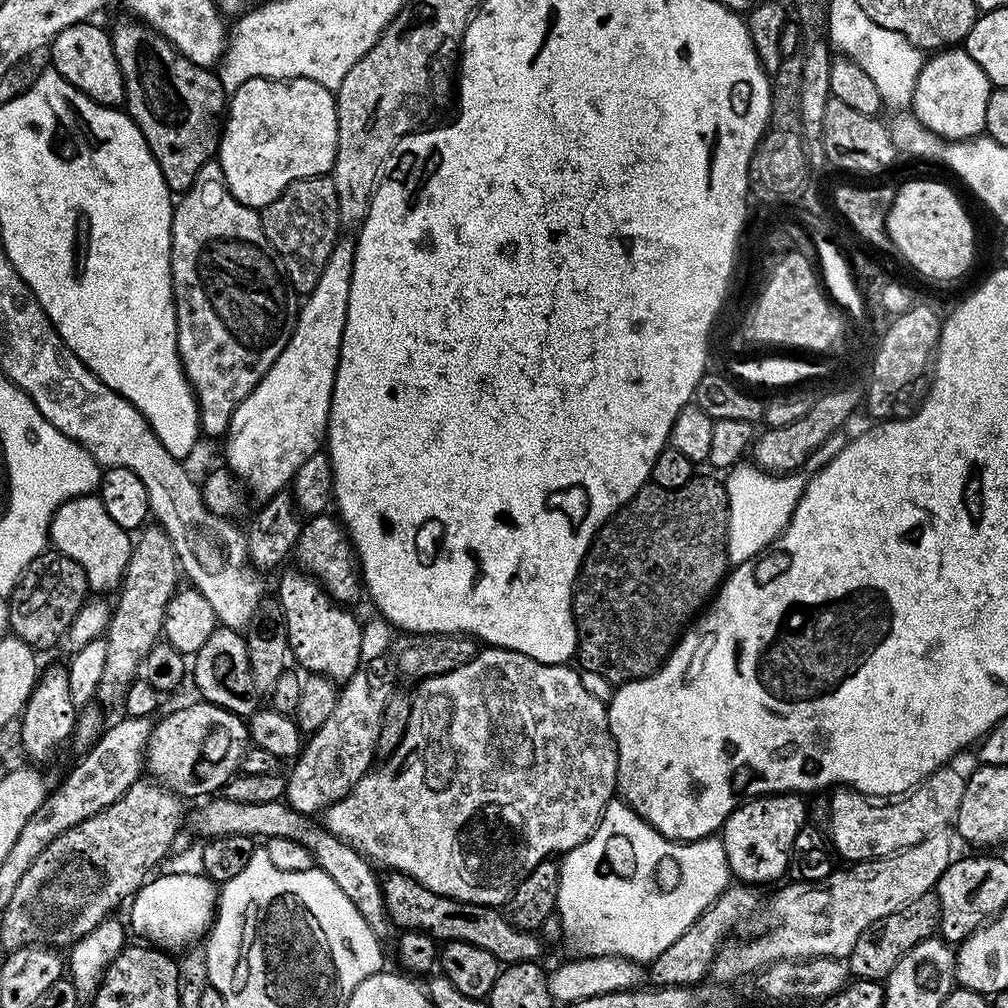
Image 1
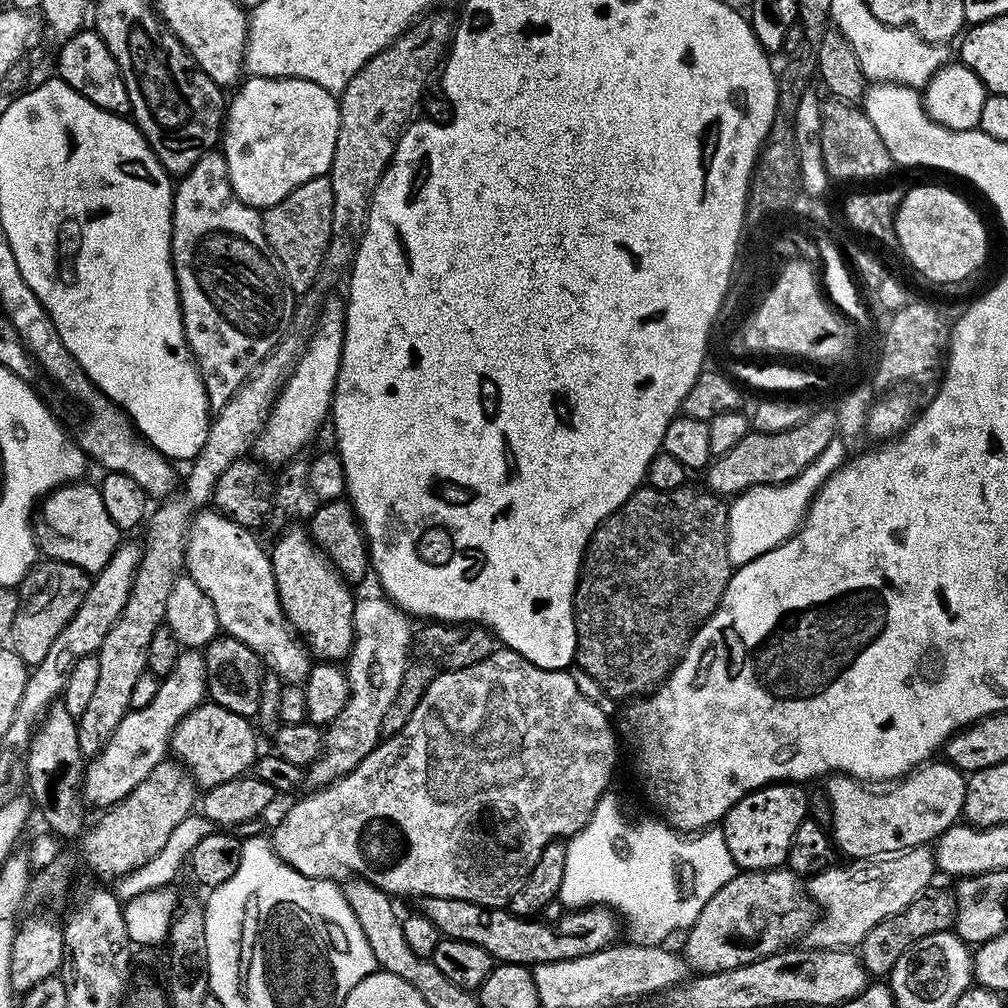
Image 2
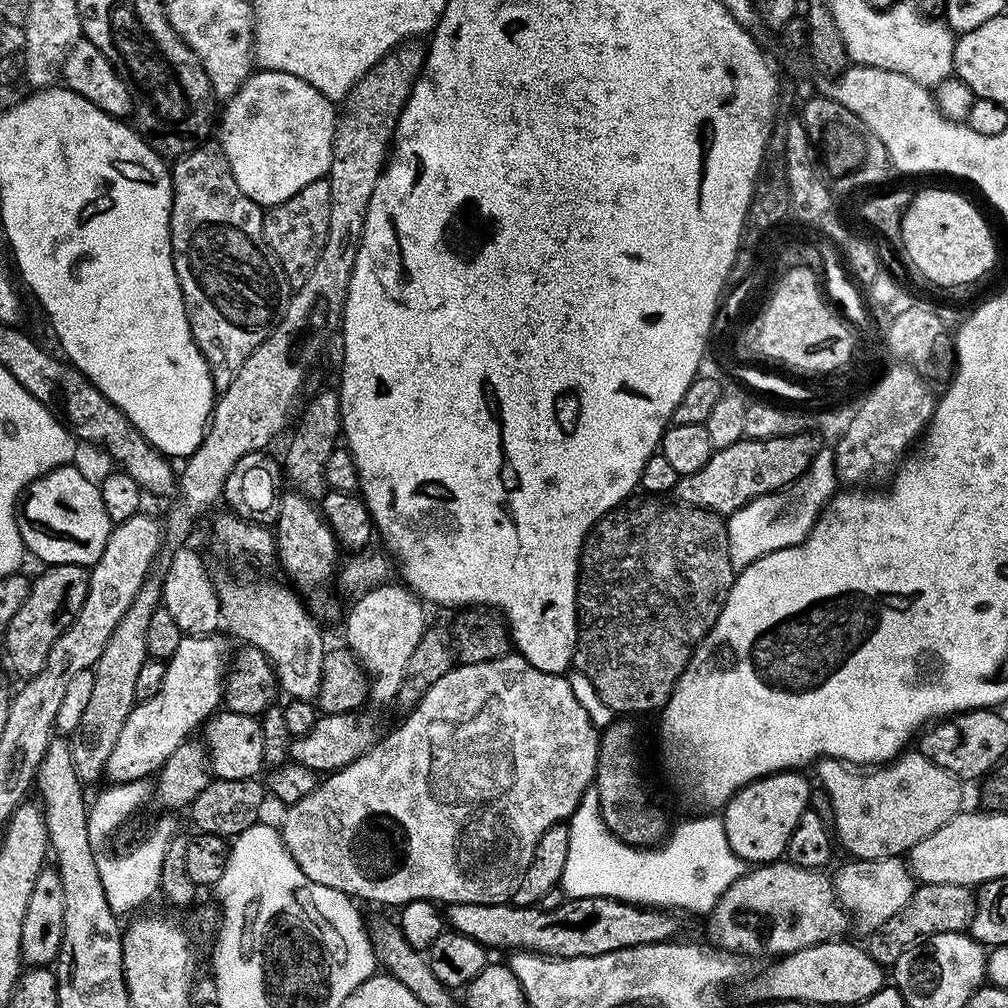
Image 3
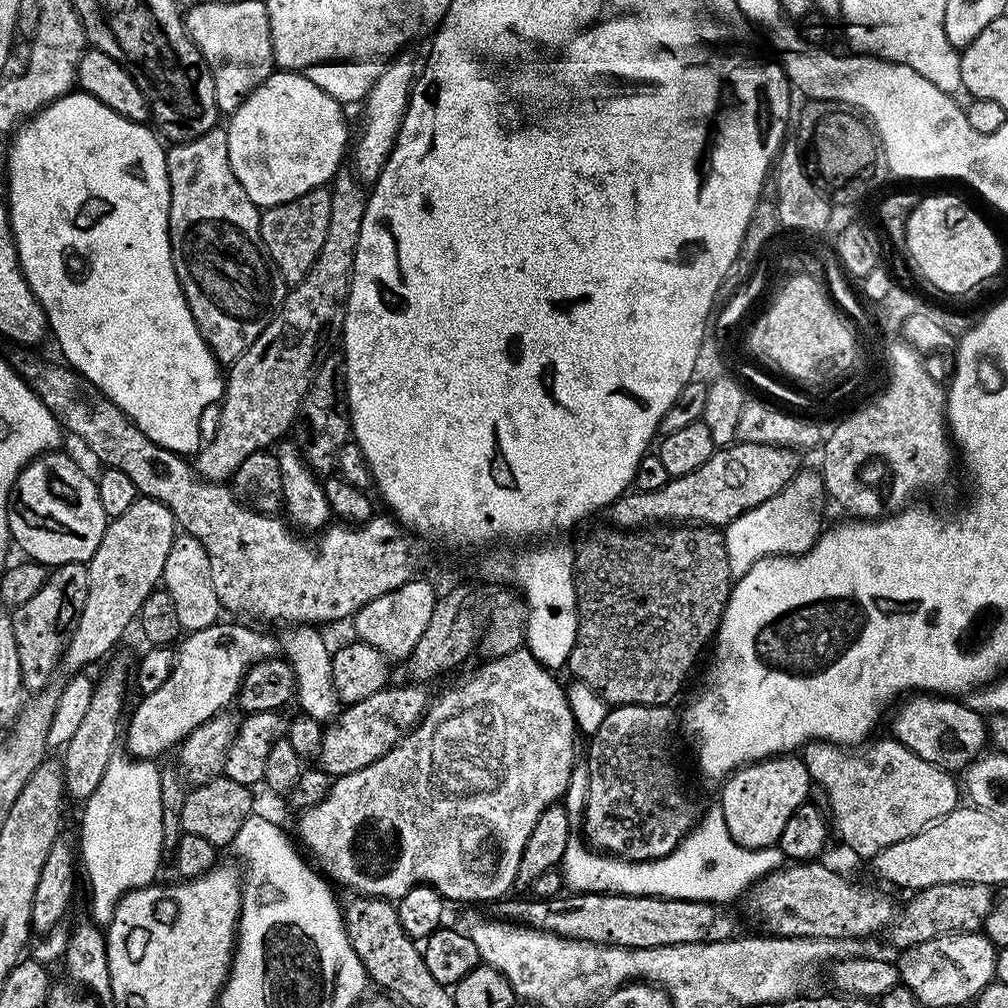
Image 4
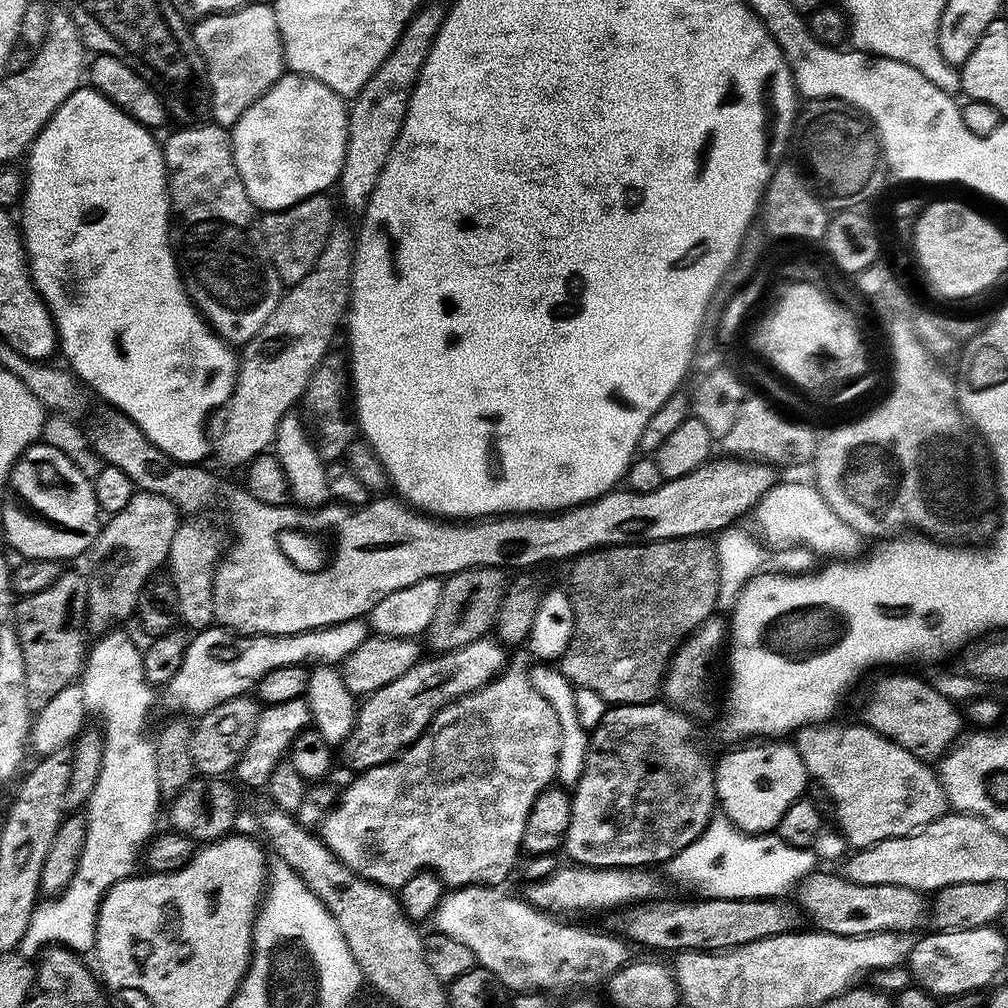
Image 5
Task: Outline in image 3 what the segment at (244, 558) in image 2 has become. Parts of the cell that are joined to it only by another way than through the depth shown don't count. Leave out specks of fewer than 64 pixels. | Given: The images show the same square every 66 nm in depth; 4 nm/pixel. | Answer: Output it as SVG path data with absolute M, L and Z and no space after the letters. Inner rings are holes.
M224 580L215 587L220 596L223 627L228 627L240 642L266 654L276 671L279 691L293 700L315 701L320 694L326 643L320 633L321 625L302 603L301 597L268 580Z

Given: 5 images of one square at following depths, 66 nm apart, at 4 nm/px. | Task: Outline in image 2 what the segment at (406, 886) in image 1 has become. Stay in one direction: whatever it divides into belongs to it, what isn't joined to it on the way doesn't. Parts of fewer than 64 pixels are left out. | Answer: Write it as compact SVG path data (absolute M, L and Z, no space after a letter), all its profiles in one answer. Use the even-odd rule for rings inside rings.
M425 896L419 901L419 911L438 926L441 937L462 942L474 942L482 946L501 964L549 964L573 960L586 954L601 952L617 943L616 931L622 924L617 913L603 904L594 904L590 908L577 908L565 911L561 920L552 925L543 924L543 919L515 916L507 907L487 908L485 904L475 904L465 900L447 900L437 896Z

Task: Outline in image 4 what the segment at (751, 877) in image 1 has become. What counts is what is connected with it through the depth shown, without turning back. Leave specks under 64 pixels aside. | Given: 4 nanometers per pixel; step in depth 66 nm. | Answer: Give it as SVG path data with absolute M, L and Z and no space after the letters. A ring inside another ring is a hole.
M785 754L736 769L727 780L723 781L721 788L724 789L720 792L718 806L722 810L726 830L730 830L730 838L734 838L734 842L738 842L744 848L770 848L779 845L780 835L786 827L786 818L790 818L790 814L798 810L798 806L809 803L808 791L814 788L814 781L799 755Z

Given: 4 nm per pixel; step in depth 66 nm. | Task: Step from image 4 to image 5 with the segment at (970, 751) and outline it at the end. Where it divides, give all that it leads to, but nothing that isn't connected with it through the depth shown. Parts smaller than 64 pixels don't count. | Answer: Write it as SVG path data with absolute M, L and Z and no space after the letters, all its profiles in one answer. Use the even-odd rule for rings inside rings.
M892 670L889 676L880 676L864 692L863 723L878 734L890 738L898 746L910 750L925 762L939 761L940 757L961 739L960 727L966 720L961 709L942 697L923 676L903 676Z

